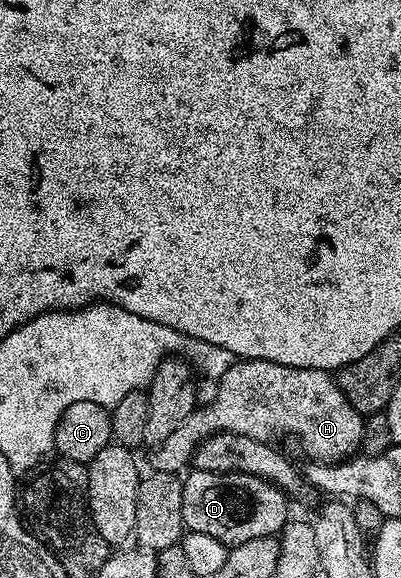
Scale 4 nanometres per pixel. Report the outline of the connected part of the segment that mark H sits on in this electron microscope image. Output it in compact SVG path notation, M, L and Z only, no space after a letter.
M257 358L236 360L214 389L216 395L205 406L197 405L153 449L156 450L152 454L153 471L179 475L191 463L197 444L222 430L250 436L259 442L272 442L275 434L289 434L300 441L301 448L314 462L343 462L360 450L365 415L354 409L329 371L290 368Z

